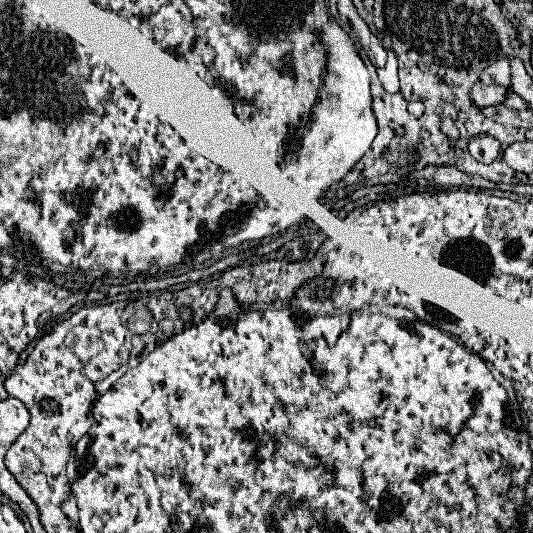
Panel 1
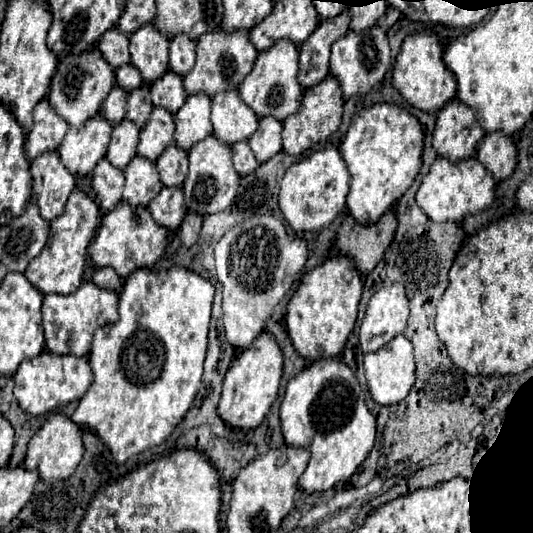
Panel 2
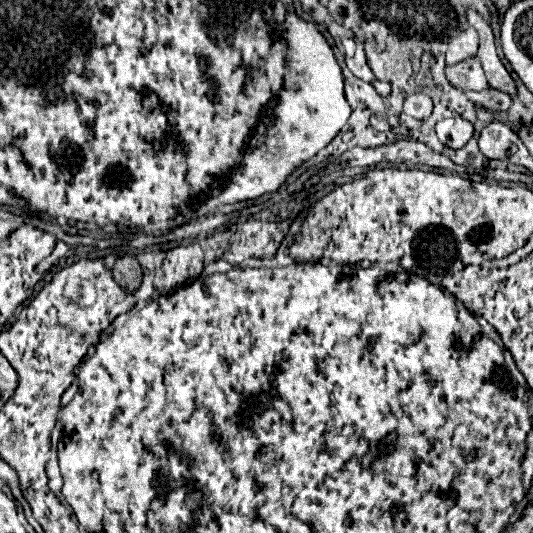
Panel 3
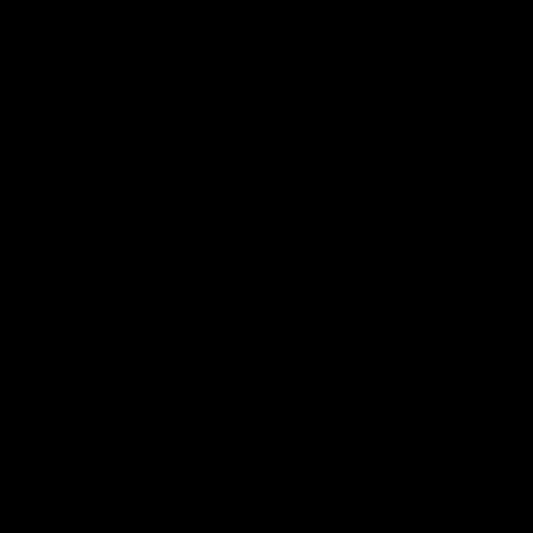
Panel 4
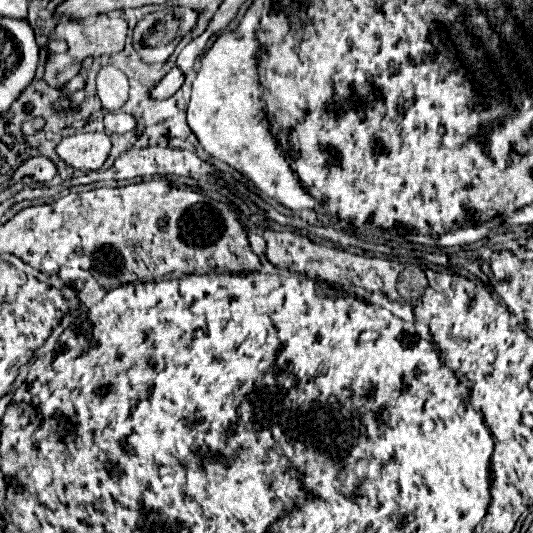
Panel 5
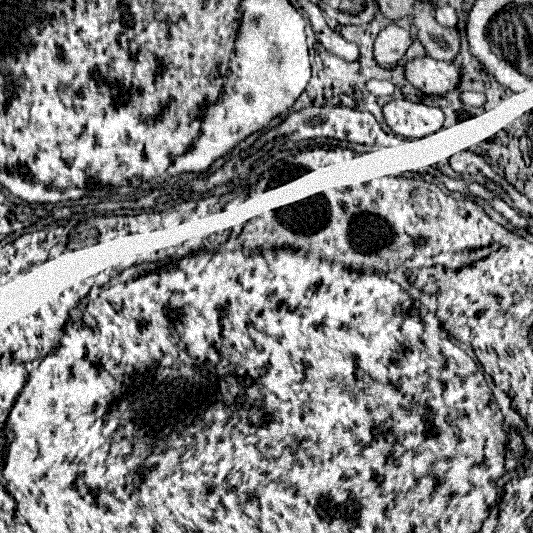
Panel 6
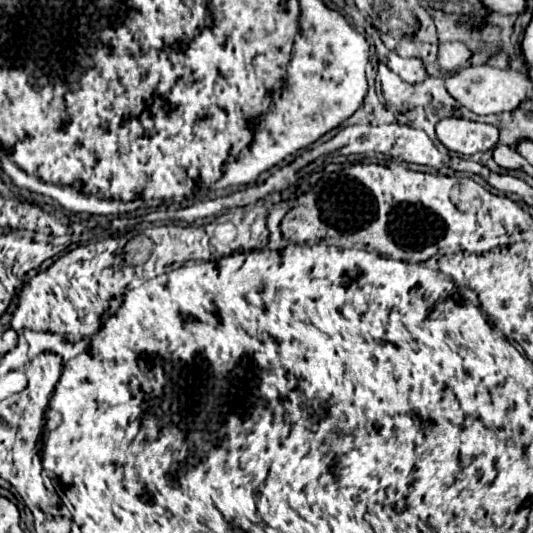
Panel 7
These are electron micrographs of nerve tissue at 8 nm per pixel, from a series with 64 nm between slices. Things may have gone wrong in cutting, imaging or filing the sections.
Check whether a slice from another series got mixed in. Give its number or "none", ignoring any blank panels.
2

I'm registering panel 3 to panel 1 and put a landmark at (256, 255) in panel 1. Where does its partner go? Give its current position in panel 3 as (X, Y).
(242, 217)

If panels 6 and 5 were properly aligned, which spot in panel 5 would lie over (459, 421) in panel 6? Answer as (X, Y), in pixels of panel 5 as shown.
(41, 428)

